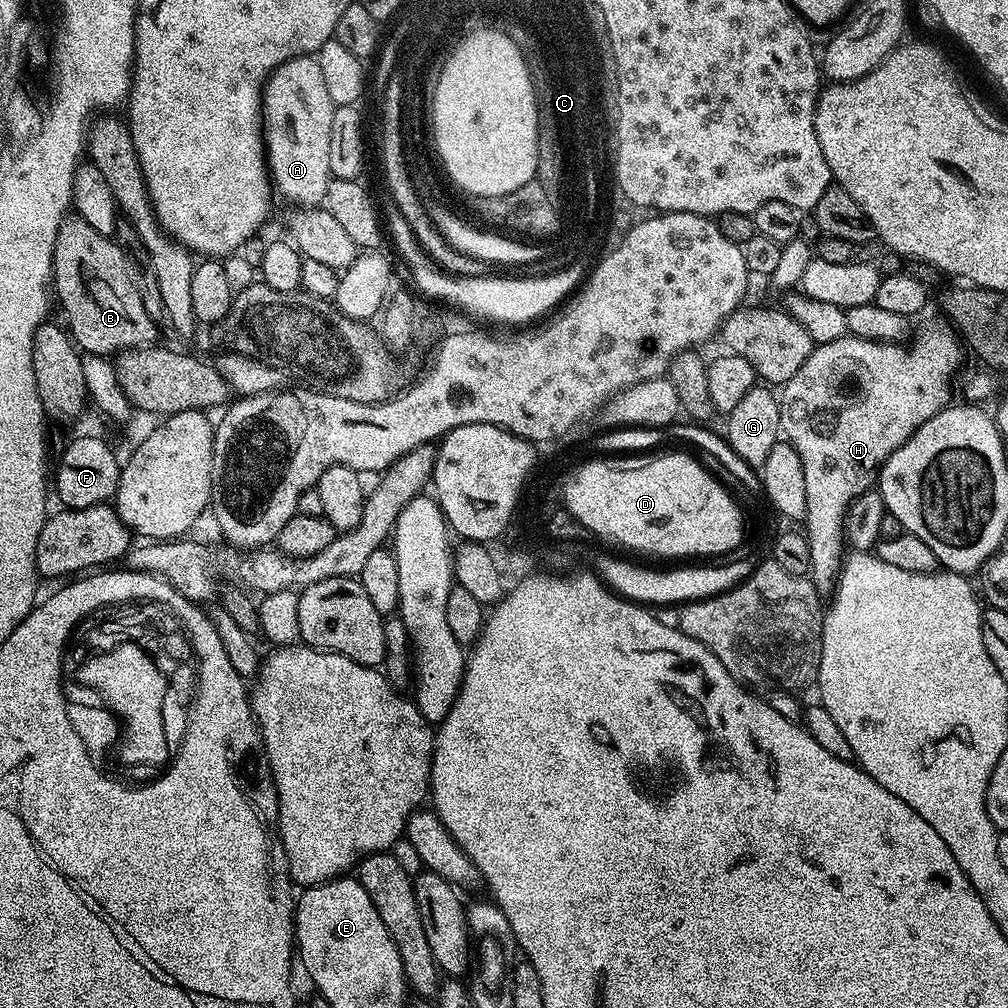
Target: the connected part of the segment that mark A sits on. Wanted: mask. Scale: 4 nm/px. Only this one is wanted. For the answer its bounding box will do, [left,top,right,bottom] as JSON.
[262,55,334,210]

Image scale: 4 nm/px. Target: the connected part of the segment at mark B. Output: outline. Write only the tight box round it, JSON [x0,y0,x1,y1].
[54,214,158,358]

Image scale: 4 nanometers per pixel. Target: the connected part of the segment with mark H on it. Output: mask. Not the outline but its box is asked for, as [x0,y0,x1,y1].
[778,328,960,589]

